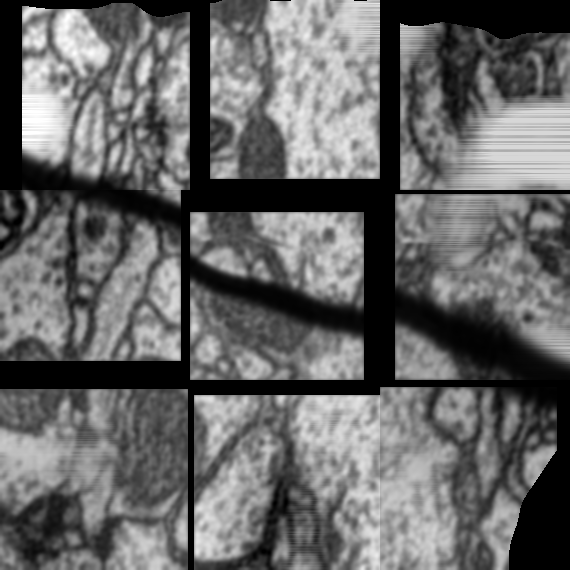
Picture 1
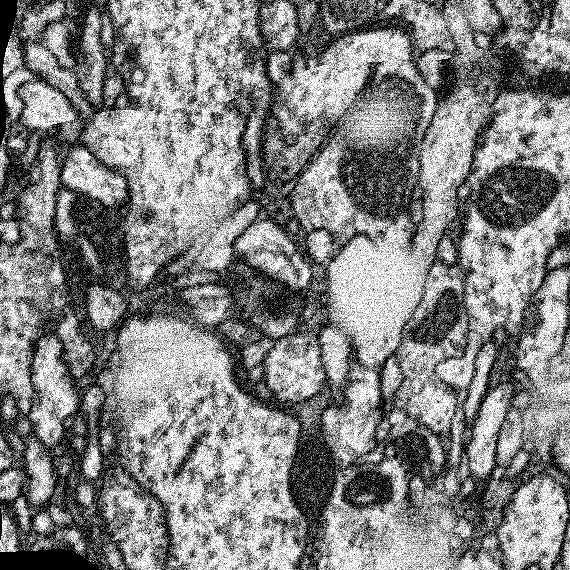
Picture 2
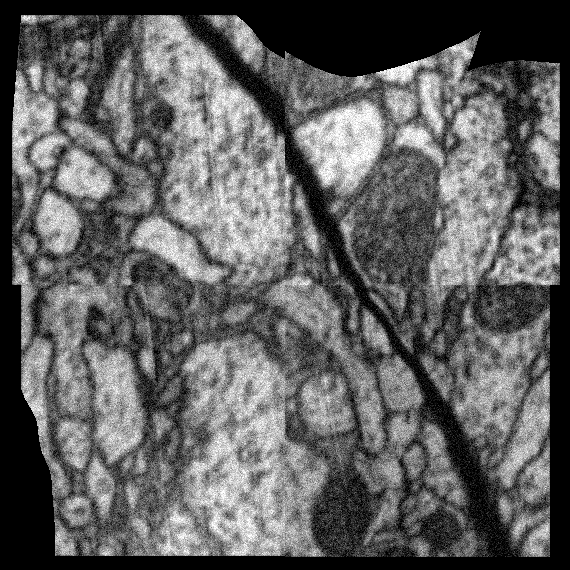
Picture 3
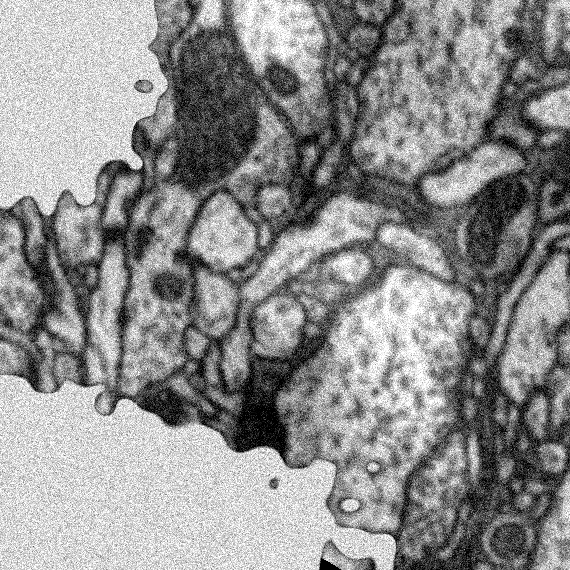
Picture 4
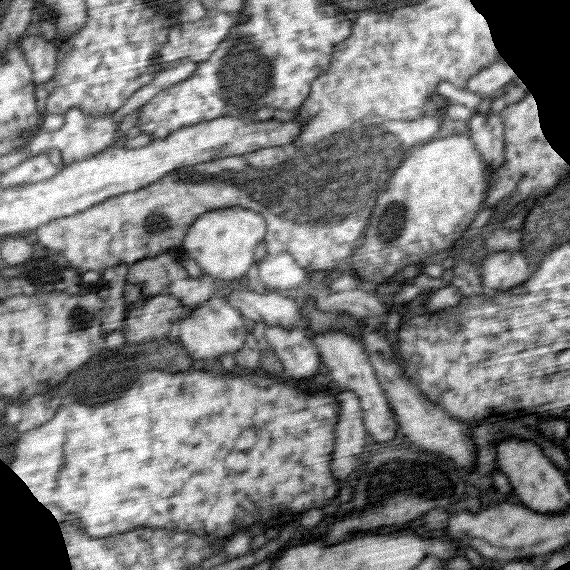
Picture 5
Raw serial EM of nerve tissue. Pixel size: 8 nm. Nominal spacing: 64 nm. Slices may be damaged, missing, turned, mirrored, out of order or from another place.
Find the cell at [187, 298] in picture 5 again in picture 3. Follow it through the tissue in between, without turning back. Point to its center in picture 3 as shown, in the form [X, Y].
[402, 380]

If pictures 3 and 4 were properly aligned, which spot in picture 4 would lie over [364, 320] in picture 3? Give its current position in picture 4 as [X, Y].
[252, 239]

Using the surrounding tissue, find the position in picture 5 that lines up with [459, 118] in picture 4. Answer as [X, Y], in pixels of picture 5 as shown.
[486, 399]

